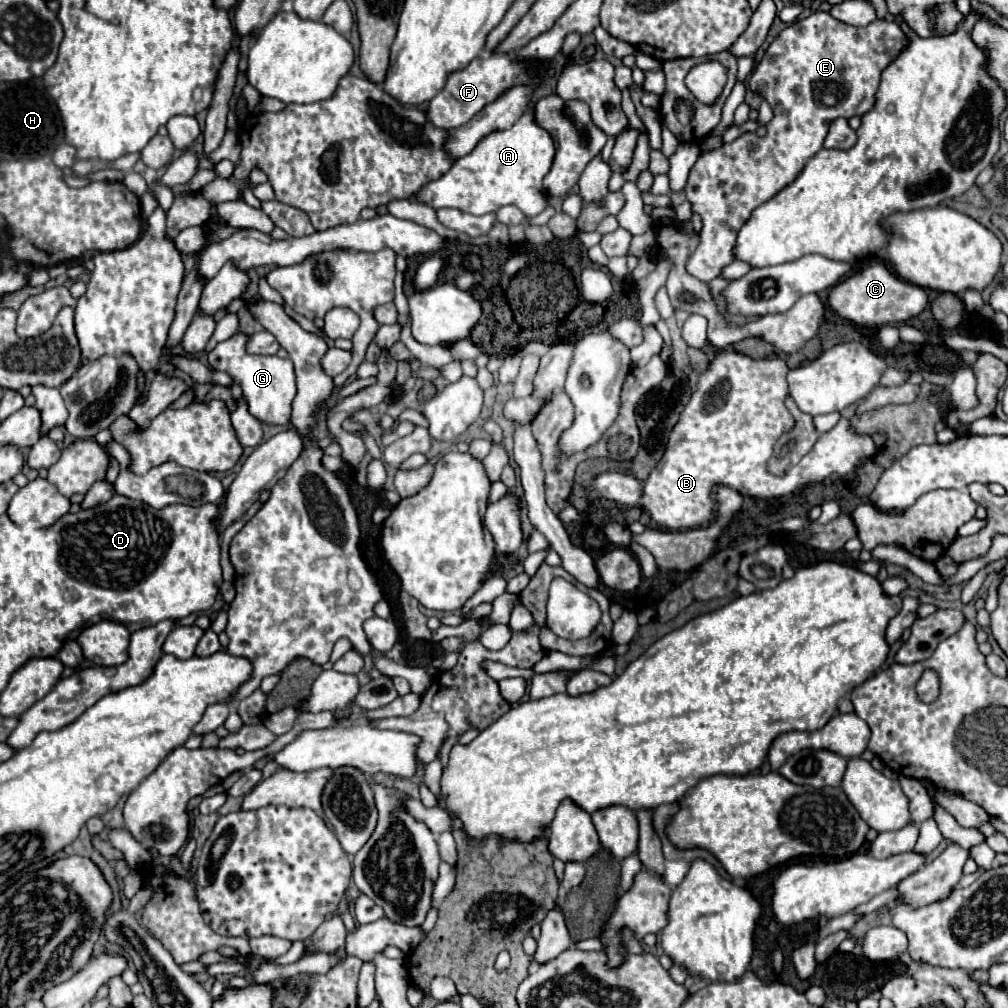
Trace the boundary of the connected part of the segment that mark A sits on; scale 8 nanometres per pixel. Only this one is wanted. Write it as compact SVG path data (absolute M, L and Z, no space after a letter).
M528 107L510 129L488 133L468 155L460 157L448 173L424 185L424 189L420 189L416 195L420 203L434 209L456 207L472 215L484 215L498 211L504 205L514 205L524 215L534 217L548 205L542 179L548 173L552 159L554 141L550 133L538 125L534 107Z

